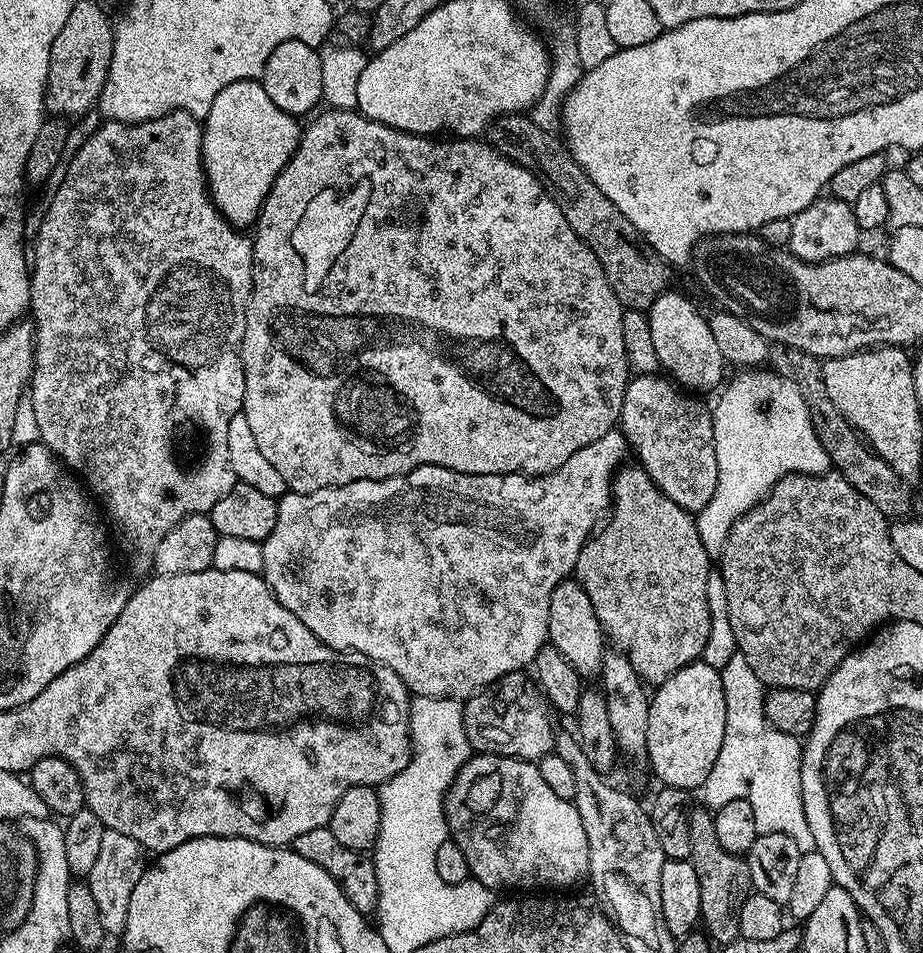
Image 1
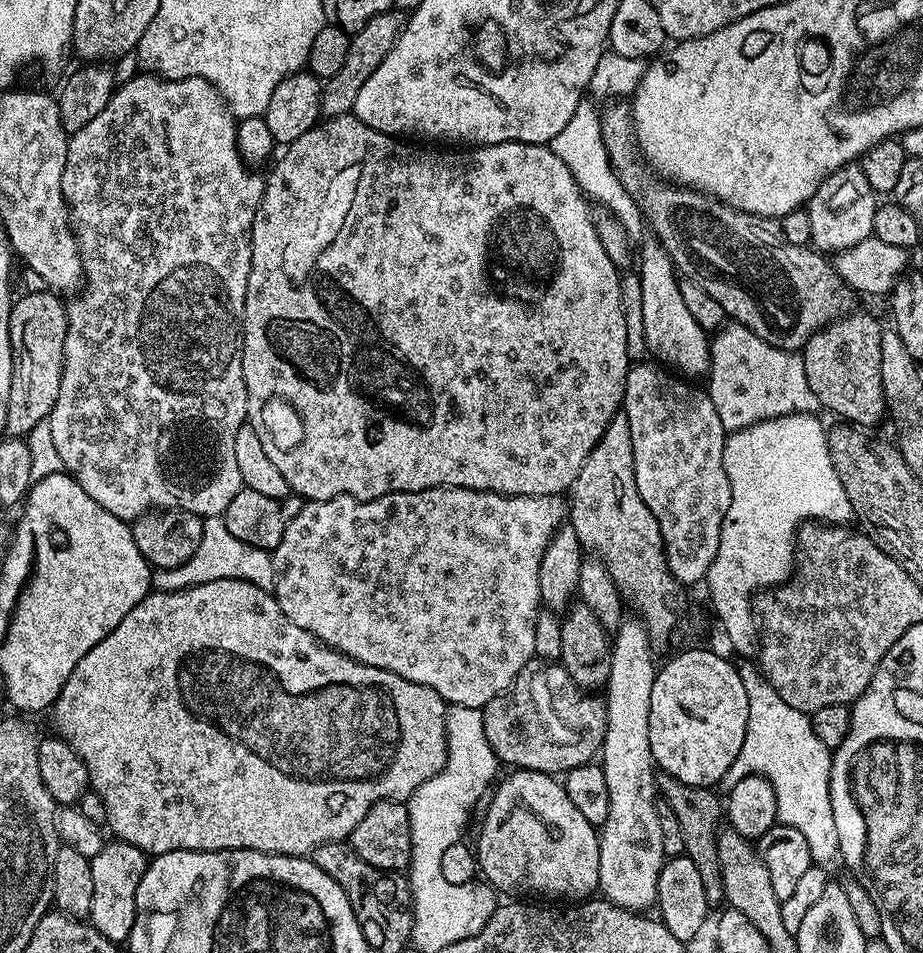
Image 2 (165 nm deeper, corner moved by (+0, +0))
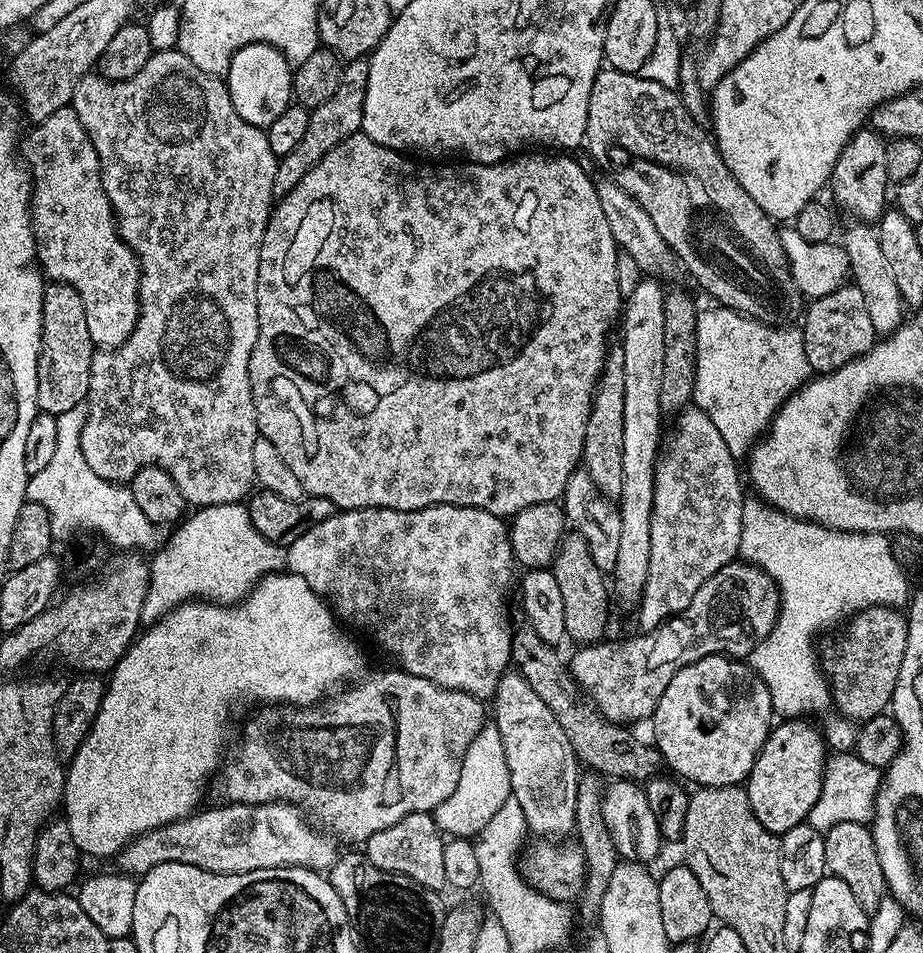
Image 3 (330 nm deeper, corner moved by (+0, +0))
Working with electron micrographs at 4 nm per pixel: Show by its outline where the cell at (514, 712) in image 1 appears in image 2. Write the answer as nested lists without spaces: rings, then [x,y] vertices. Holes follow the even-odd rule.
[[[534,658],[522,666],[516,680],[503,692],[492,699],[483,708],[486,742],[494,750],[501,765],[512,764],[513,769],[526,772],[547,772],[549,774],[567,774],[570,769],[589,763],[592,756],[604,747],[606,734],[605,701],[599,695],[578,687],[566,674],[563,664],[551,660]]]

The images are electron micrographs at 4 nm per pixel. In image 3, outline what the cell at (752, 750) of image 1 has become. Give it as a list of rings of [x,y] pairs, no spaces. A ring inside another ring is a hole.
[[[851,751],[829,755],[824,765],[824,781],[818,794],[818,802],[814,802],[806,823],[825,833],[838,826],[838,822],[862,824],[871,821],[881,779],[881,769],[872,767]]]

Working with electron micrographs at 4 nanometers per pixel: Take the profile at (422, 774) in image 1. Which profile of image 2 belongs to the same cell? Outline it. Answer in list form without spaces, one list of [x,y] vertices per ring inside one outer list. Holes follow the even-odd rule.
[[[461,704],[449,707],[446,714],[446,750],[448,753],[444,768],[422,782],[422,786],[418,786],[418,790],[414,790],[414,794],[406,801],[412,847],[406,875],[408,884],[412,887],[412,900],[420,900],[420,890],[424,890],[426,878],[442,878],[443,852],[448,847],[461,843],[463,836],[460,835],[463,834],[476,803],[485,799],[486,793],[497,779],[498,761],[490,742],[486,742],[486,726],[481,709]]]

